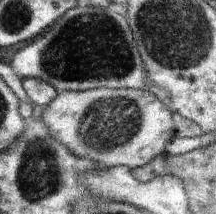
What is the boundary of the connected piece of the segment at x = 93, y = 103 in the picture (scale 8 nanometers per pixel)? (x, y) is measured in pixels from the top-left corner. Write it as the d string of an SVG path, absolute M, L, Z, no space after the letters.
M102 86L84 91L61 91L44 107L38 110L40 119L45 123L49 133L62 145L65 145L77 158L94 161L100 166L124 166L141 168L164 152L164 146L175 133L172 110L161 102L152 92L141 89L116 89Z

